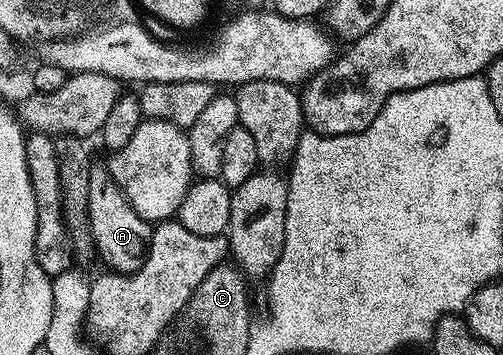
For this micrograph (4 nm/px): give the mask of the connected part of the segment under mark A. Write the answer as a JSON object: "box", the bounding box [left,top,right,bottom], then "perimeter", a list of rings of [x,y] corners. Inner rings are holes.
{"box":[87,163,152,272],"perimeter":[[[92,163],[89,170],[89,206],[87,225],[91,228],[91,244],[99,251],[101,259],[112,272],[135,272],[147,257],[147,245],[151,242],[152,225],[125,198],[121,186],[111,176],[106,163]]]}

